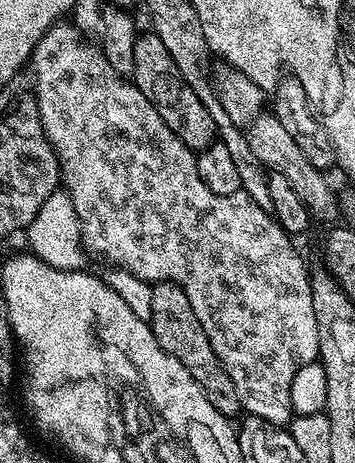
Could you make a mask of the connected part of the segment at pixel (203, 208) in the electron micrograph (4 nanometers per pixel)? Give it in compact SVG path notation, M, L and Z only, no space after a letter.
M55 22L36 42L28 59L28 69L34 75L34 101L38 104L38 121L42 123L48 142L54 147L58 159L61 187L72 198L72 206L76 210L79 224L81 247L92 255L102 255L115 269L122 269L135 275L136 278L157 282L170 280L188 294L188 302L192 302L192 310L196 310L196 318L200 318L200 326L204 326L204 334L212 342L212 350L216 350L216 358L224 366L228 378L236 385L236 394L240 394L243 409L249 415L259 416L275 426L289 425L294 407L292 406L292 378L301 364L312 364L319 359L318 323L316 310L312 310L312 294L310 293L310 274L308 264L302 261L300 253L294 249L295 241L290 233L278 225L269 211L262 209L252 198L239 190L221 196L207 186L200 178L198 158L195 149L184 146L168 126L164 126L164 118L156 114L152 102L140 94L138 87L109 64L108 58L98 44L91 42L73 23Z

